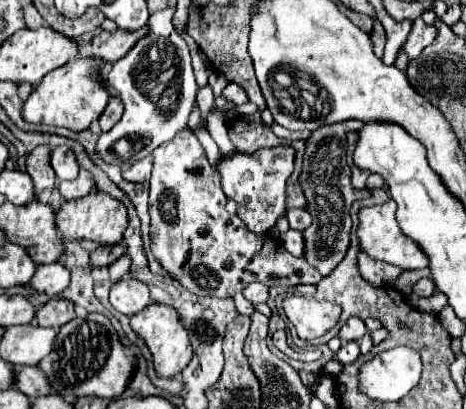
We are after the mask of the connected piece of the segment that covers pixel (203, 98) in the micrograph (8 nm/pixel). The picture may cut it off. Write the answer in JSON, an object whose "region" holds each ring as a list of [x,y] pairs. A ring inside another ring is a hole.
{"region":[[[210,85],[199,89],[196,101],[203,119],[207,118],[211,108],[213,108],[214,99],[214,94]]]}

